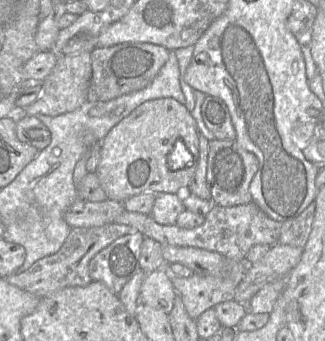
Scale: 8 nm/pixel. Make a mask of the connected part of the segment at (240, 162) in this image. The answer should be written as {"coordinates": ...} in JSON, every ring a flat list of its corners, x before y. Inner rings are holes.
{"coordinates":[[236,140,209,141,209,154,206,180,212,200,220,206,237,206,252,202,249,191,250,183,259,168,257,157,241,147]]}

